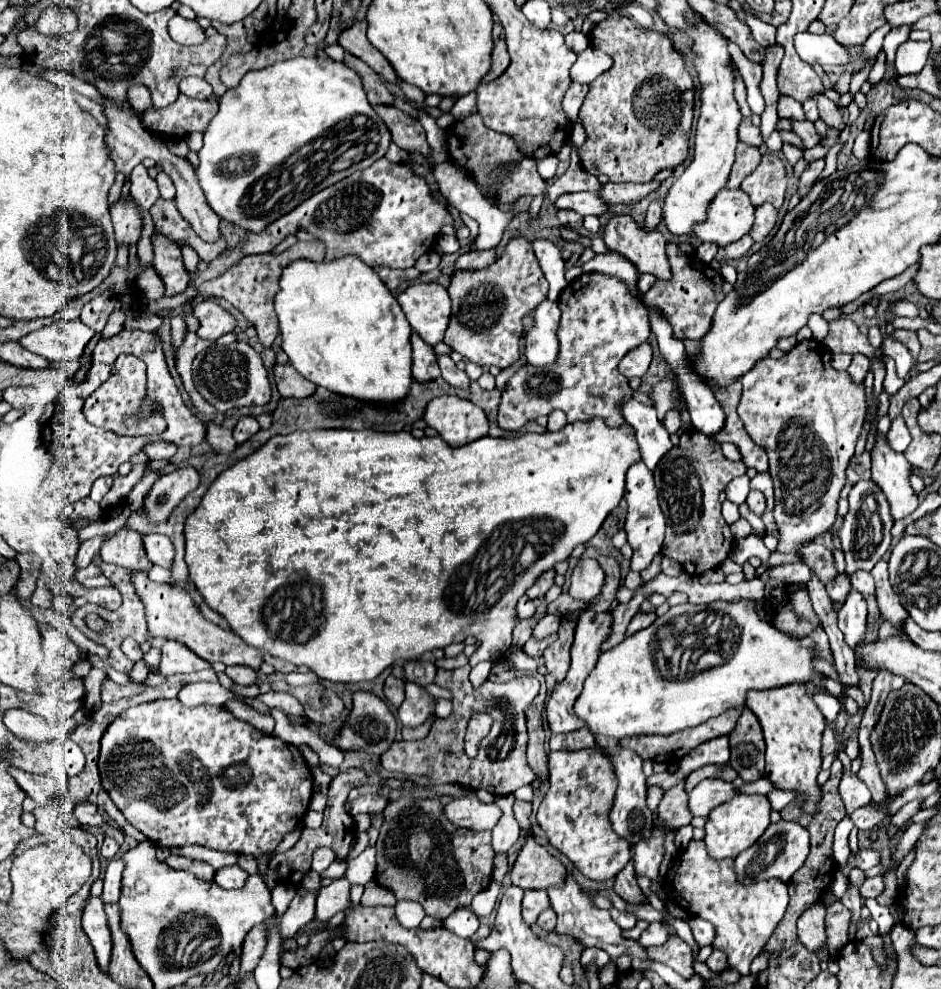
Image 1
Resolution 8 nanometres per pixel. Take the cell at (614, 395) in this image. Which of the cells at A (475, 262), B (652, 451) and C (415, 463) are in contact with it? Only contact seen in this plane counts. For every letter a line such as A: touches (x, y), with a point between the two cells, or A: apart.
A: apart
B: touches (621, 411)
C: touches (598, 417)

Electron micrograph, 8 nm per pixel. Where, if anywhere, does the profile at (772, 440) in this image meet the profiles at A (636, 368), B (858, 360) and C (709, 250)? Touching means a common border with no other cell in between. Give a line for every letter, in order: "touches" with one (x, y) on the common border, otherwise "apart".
A: apart
B: touches (853, 379)
C: apart

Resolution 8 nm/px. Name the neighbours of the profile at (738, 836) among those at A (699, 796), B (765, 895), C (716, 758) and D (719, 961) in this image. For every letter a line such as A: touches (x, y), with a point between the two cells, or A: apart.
A: touches (720, 804)
B: touches (712, 856)
C: apart
D: apart

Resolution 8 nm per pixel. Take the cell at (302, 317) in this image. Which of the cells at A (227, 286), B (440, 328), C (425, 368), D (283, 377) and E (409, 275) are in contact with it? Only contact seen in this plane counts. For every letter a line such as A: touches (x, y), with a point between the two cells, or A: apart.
A: touches (278, 285)
B: touches (404, 313)
C: touches (410, 355)
D: touches (301, 375)
E: touches (382, 280)

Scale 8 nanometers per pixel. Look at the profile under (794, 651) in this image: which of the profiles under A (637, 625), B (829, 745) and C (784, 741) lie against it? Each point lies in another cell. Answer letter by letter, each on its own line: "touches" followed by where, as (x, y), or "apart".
A: touches (642, 628)
B: apart
C: touches (769, 688)

